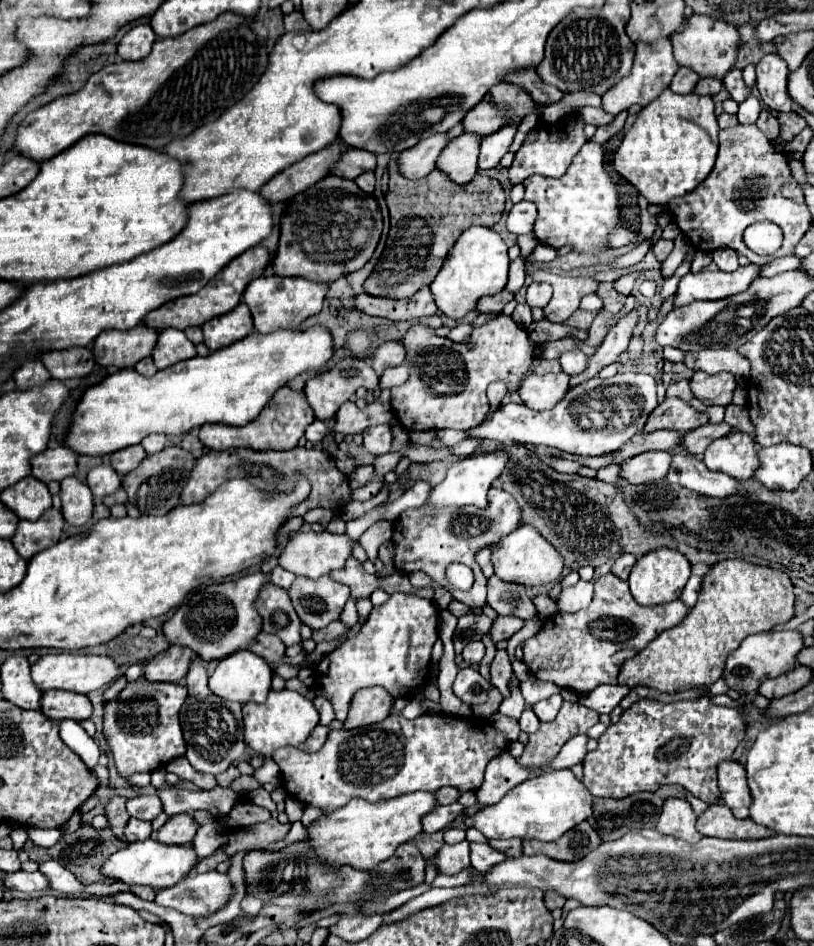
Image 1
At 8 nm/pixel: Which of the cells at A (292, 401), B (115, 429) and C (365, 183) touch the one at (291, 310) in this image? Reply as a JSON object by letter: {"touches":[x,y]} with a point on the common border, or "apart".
{"A":"apart","B":{"touches":[274,330]},"C":"apart"}

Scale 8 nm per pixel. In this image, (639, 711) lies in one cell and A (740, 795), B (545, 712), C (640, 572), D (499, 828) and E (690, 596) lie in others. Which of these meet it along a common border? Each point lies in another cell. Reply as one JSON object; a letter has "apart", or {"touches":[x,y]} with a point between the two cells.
{"A":{"touches":[716,778]},"B":"apart","C":"apart","D":{"touches":[585,787]},"E":"apart"}

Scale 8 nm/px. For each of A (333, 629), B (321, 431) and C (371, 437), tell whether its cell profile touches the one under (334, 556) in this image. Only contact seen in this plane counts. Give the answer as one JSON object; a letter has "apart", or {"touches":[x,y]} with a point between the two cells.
{"A":"apart","B":"apart","C":"apart"}

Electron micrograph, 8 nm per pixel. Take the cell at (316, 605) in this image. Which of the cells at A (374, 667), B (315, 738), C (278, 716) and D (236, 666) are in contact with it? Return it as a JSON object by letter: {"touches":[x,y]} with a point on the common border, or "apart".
{"A":"apart","B":"apart","C":"apart","D":"apart"}

